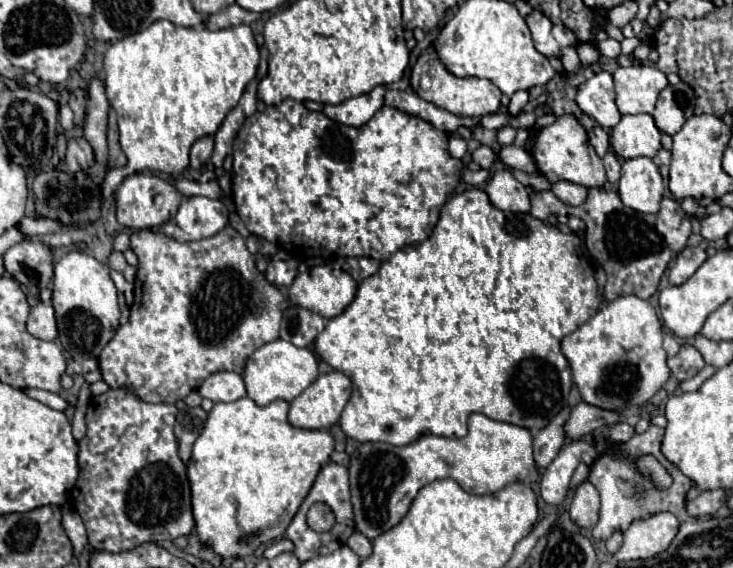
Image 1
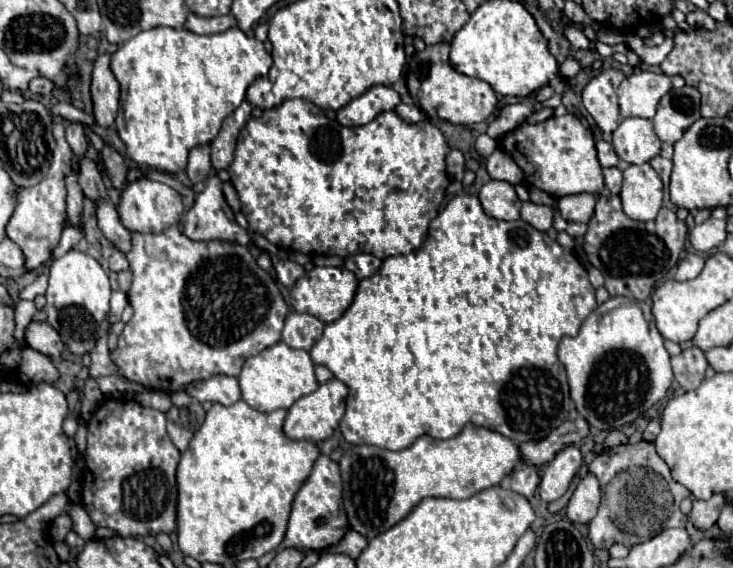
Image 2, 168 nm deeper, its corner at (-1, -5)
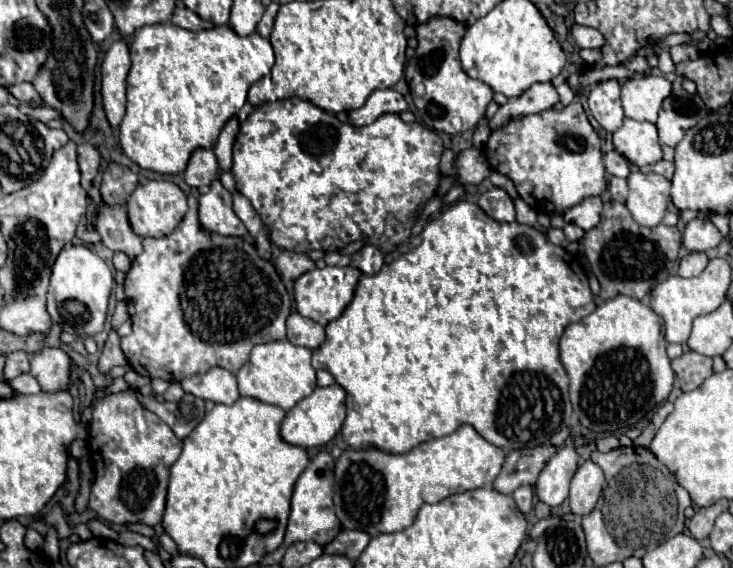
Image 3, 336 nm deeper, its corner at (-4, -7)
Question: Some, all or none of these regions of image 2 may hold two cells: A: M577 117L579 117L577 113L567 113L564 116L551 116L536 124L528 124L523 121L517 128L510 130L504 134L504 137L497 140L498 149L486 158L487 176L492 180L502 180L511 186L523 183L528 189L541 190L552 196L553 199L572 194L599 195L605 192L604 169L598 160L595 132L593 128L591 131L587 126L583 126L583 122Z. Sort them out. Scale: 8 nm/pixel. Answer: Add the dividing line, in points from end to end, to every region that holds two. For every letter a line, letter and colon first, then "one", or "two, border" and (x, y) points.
A: two, border (498, 149), (504, 151), (520, 169), (522, 172), (522, 182)

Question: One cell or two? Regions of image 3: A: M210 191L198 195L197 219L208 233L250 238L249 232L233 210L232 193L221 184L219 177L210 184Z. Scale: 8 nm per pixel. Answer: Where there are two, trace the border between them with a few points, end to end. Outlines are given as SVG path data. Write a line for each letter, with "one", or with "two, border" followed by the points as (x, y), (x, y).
A: one

